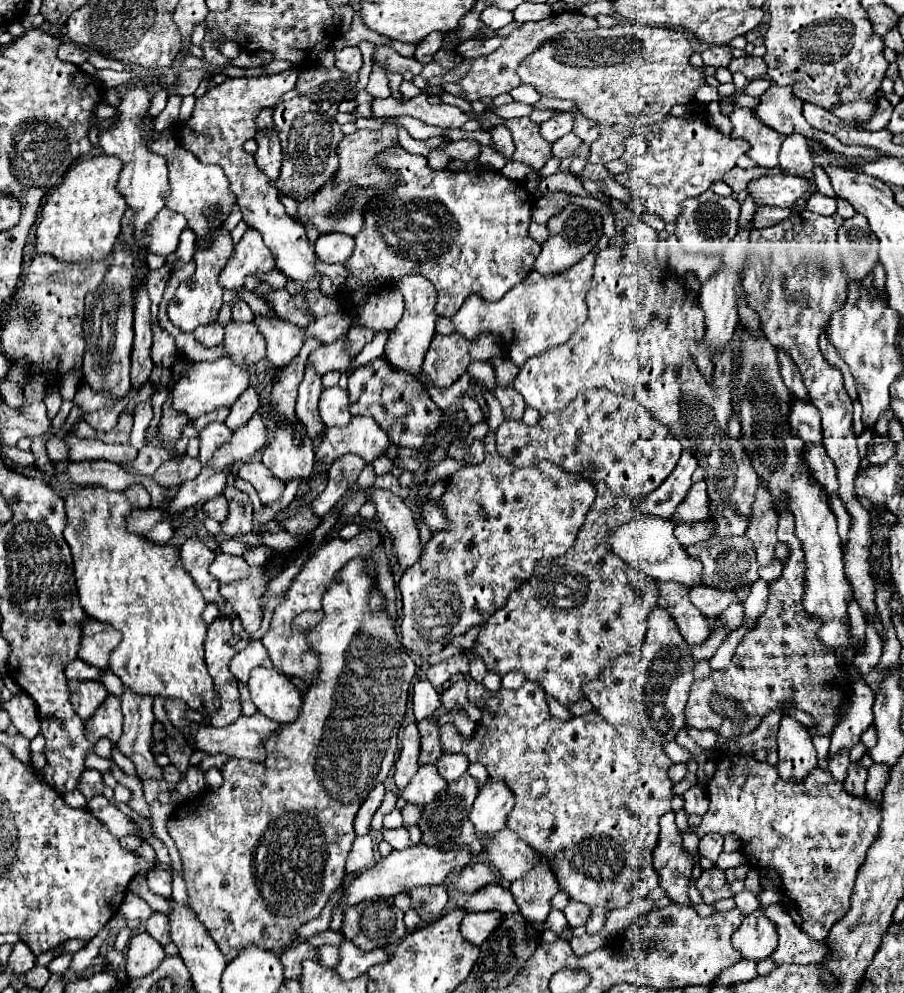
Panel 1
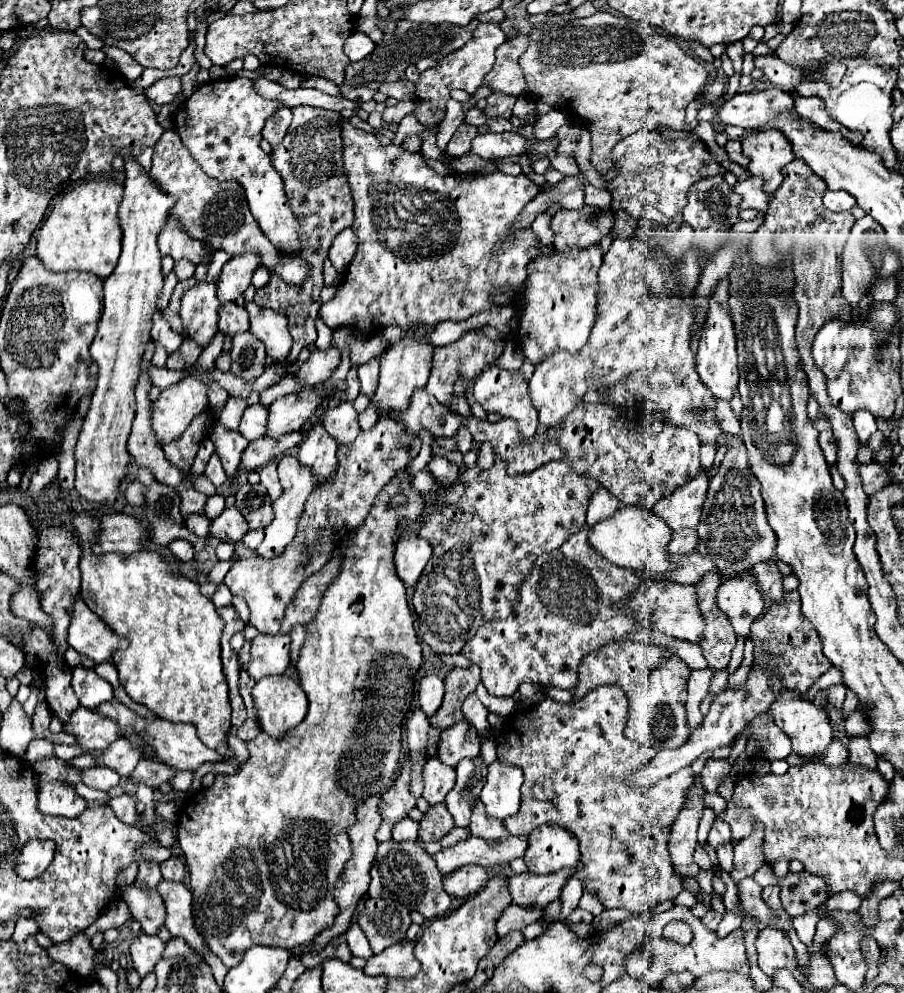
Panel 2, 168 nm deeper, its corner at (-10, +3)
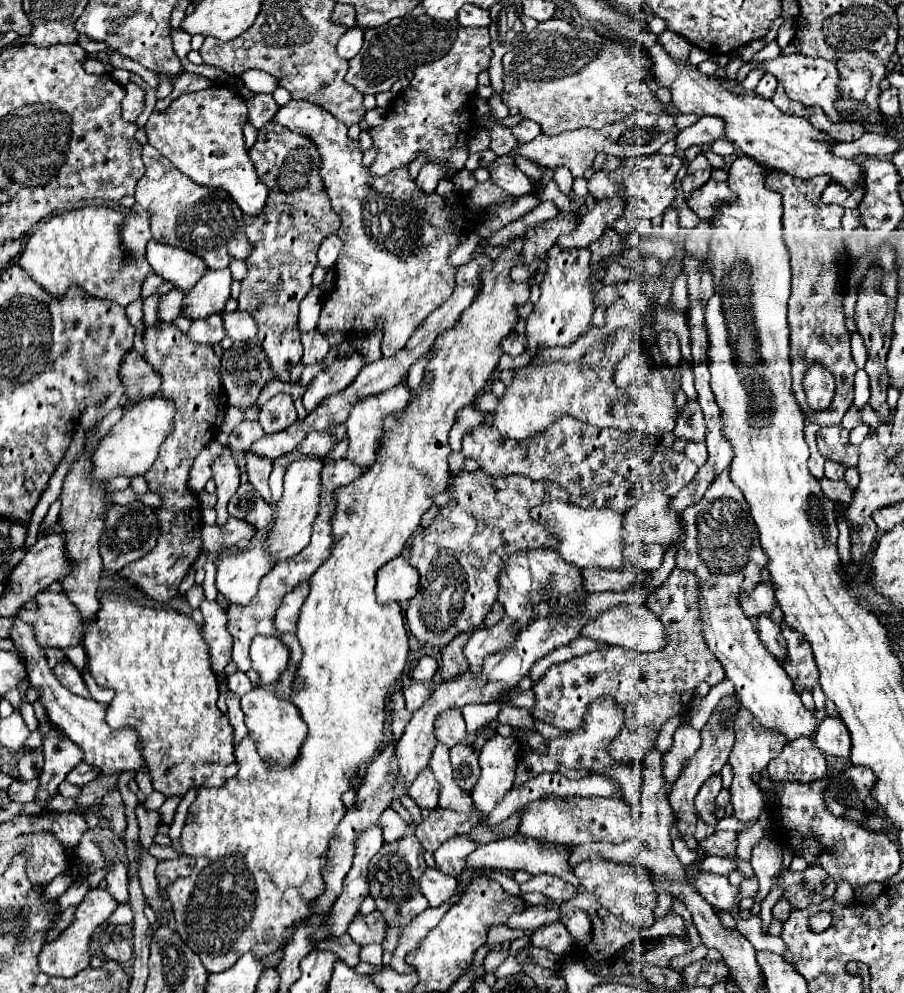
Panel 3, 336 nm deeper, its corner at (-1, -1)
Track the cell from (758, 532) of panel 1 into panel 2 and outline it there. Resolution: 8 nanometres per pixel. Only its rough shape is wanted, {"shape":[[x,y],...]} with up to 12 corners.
{"shape":[[776,561],[756,563],[752,573],[762,593],[780,601],[782,573]]}

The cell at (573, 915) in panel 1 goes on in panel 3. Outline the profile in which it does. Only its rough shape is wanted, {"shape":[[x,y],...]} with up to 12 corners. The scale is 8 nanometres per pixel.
{"shape":[[563,923],[535,931],[531,945],[565,955],[573,945]]}

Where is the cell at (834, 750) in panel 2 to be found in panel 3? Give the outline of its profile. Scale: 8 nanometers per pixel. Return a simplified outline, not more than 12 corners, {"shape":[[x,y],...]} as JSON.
{"shape":[[809,737],[783,747],[769,763],[775,785],[825,775],[823,753]]}

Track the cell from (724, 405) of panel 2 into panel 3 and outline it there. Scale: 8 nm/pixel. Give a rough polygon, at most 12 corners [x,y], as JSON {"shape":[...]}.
{"shape":[[687,401],[677,415],[675,437],[703,441],[703,413]]}

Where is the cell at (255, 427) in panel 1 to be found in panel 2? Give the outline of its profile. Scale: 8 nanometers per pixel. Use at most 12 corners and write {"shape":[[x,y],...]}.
{"shape":[[304,389],[268,407],[264,437],[300,431],[326,395]]}

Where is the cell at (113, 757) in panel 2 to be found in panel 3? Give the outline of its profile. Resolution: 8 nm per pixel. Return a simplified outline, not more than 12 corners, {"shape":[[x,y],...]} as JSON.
{"shape":[[87,763],[75,765],[67,781],[83,787],[99,773]]}

